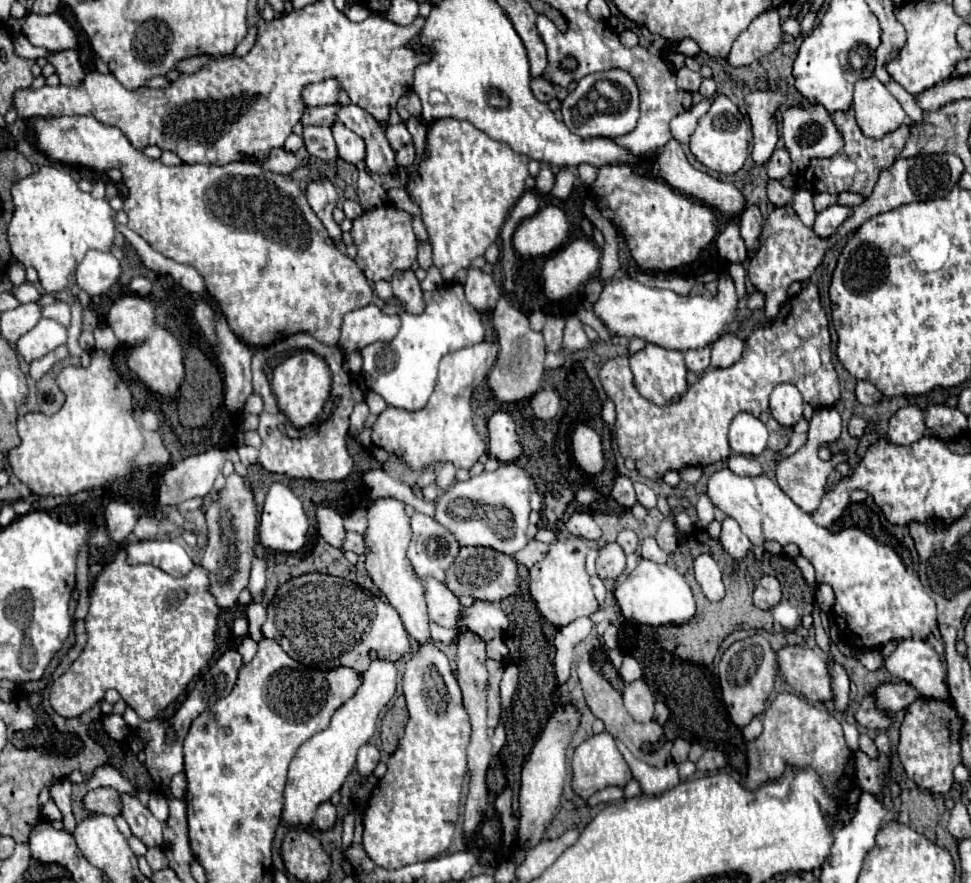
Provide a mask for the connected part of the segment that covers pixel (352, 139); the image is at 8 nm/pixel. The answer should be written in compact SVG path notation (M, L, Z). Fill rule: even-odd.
M334 124L332 132L334 132L336 146L338 146L338 156L342 160L352 162L352 164L360 164L366 158L366 144L358 134L354 134L352 130L348 130L342 124Z

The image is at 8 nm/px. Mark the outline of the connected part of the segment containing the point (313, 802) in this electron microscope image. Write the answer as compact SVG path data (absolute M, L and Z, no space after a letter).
M374 660L370 668L362 674L362 686L356 696L350 698L338 712L332 716L332 722L326 730L314 734L304 742L288 768L288 780L282 800L282 822L288 826L308 826L316 814L316 808L330 800L334 792L340 790L346 776L356 764L356 754L362 744L366 744L374 730L380 710L396 692L396 668L394 662Z

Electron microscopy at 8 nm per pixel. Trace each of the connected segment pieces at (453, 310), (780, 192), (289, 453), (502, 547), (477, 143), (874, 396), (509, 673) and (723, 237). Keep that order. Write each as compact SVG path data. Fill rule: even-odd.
M446 284L434 292L424 292L426 308L422 314L410 314L398 304L386 304L382 310L386 314L398 314L402 318L400 332L390 342L374 342L360 350L364 364L362 374L368 390L380 394L386 404L404 408L404 410L420 410L426 406L438 374L438 362L446 352L466 348L470 344L478 344L484 340L484 326L480 312L470 308L464 298L462 284Z
M848 108L846 112L842 112L842 110L834 112L834 122L838 124L838 128L842 128L842 136L846 136L846 144L844 144L842 152L838 156L832 156L830 160L812 160L810 166L798 176L796 186L792 186L790 190L786 186L782 186L780 180L770 180L766 186L766 192L768 192L768 200L774 206L788 206L798 190L810 190L814 194L818 194L818 192L830 192L830 194L856 192L856 194L862 194L868 198L872 194L872 188L878 180L880 170L888 168L898 158L898 154L904 150L904 144L910 138L912 128L914 128L914 124L902 124L894 132L888 132L886 136L876 140L876 138L862 134L860 126L854 120L854 108Z
M336 408L332 416L320 424L318 432L308 438L288 438L286 432L270 428L266 432L266 444L260 446L260 464L268 472L286 474L290 478L310 478L310 480L344 480L352 470L352 460L346 450L348 432L348 412Z
M500 464L496 472L482 472L466 482L454 482L436 500L434 520L442 524L460 546L484 546L514 556L528 544L530 476L518 464ZM462 500L462 502L454 502Z
M456 118L434 120L426 132L426 144L428 156L418 162L418 176L406 184L406 190L412 202L420 206L420 218L426 226L434 250L434 264L440 268L442 278L452 282L460 268L468 268L476 256L484 256L486 248L498 242L500 228L510 214L510 208L514 208L514 204L524 194L524 180L528 178L530 160L512 152L508 144L492 140L470 122Z
M858 382L856 384L856 398L860 404L874 404L882 398L882 394L870 382Z
M514 662L506 664L506 670L504 670L504 678L502 678L502 684L500 684L500 694L502 694L502 706L508 708L510 706L510 700L512 700L512 694L516 690L516 684L518 684L518 668Z
M734 218L726 230L722 230L715 239L716 250L728 262L742 262L746 258L746 246L740 236L740 222Z

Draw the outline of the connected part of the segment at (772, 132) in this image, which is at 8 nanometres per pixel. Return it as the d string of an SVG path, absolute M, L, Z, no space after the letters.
M776 88L776 90L750 92L744 100L754 134L752 160L756 164L766 164L778 142L778 126L774 120L774 112L778 104L786 100L786 96Z

